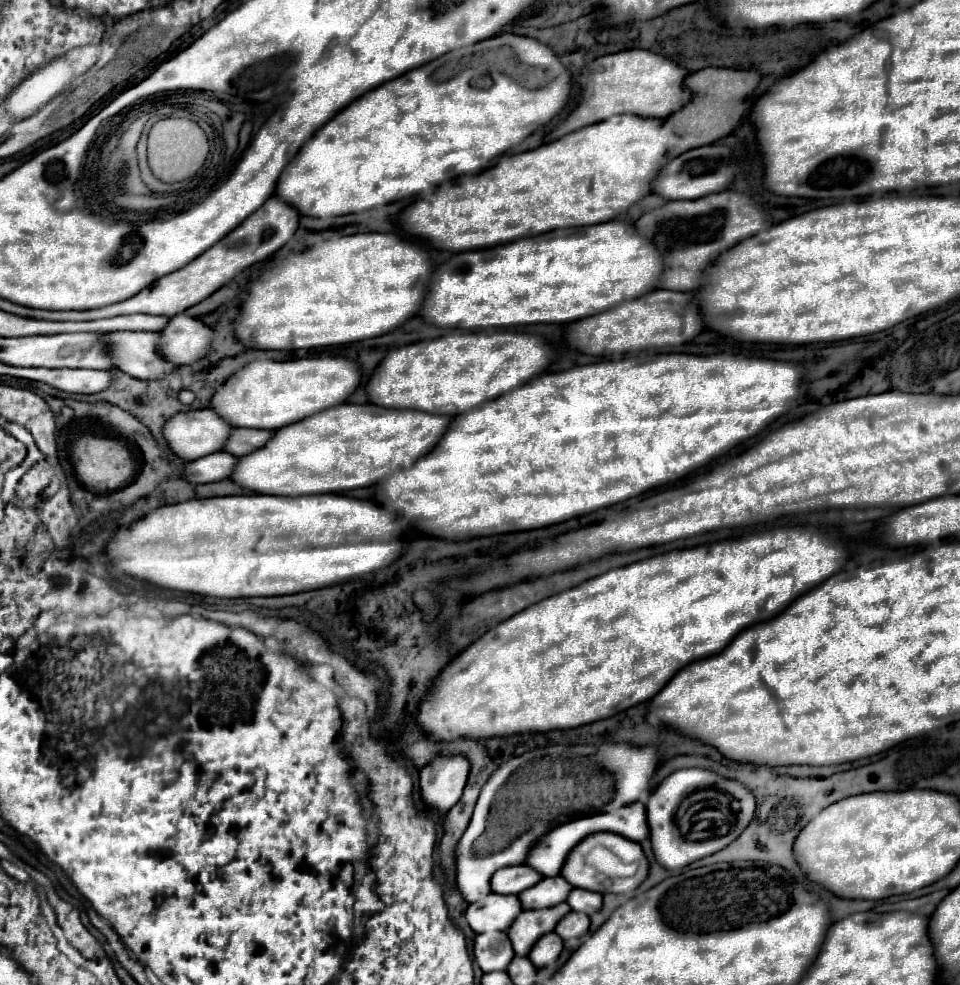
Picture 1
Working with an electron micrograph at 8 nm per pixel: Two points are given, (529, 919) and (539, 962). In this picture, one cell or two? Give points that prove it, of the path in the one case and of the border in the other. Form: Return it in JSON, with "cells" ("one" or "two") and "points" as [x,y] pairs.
{"cells":"two","points":[[528,957],[528,954],[530,953],[532,946],[534,946],[534,944],[542,936],[544,936],[544,934],[549,934],[550,932],[554,931]]}

